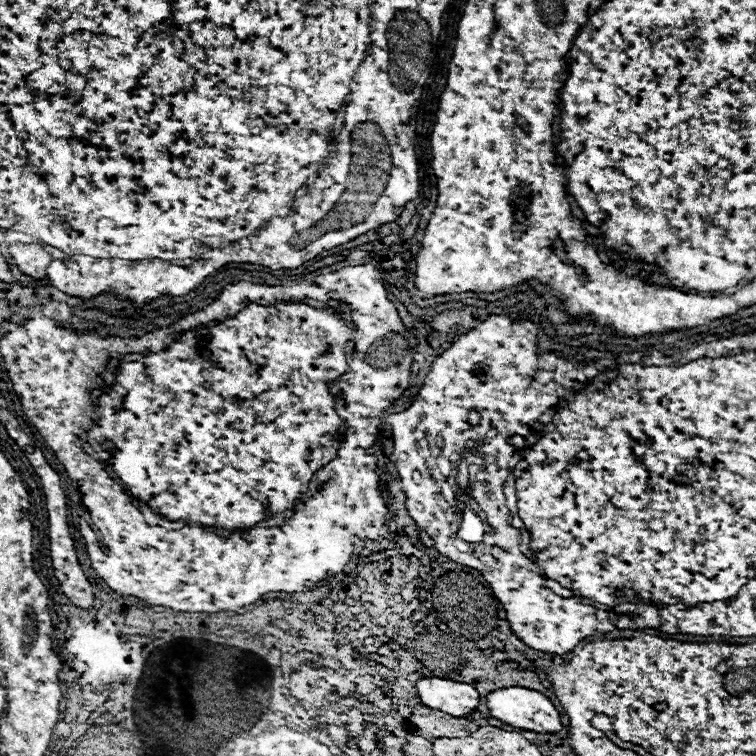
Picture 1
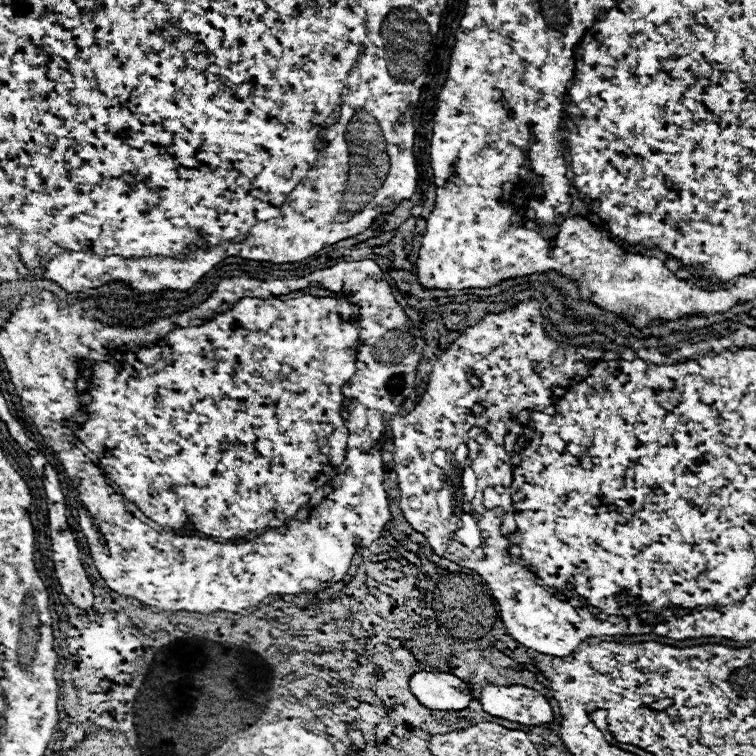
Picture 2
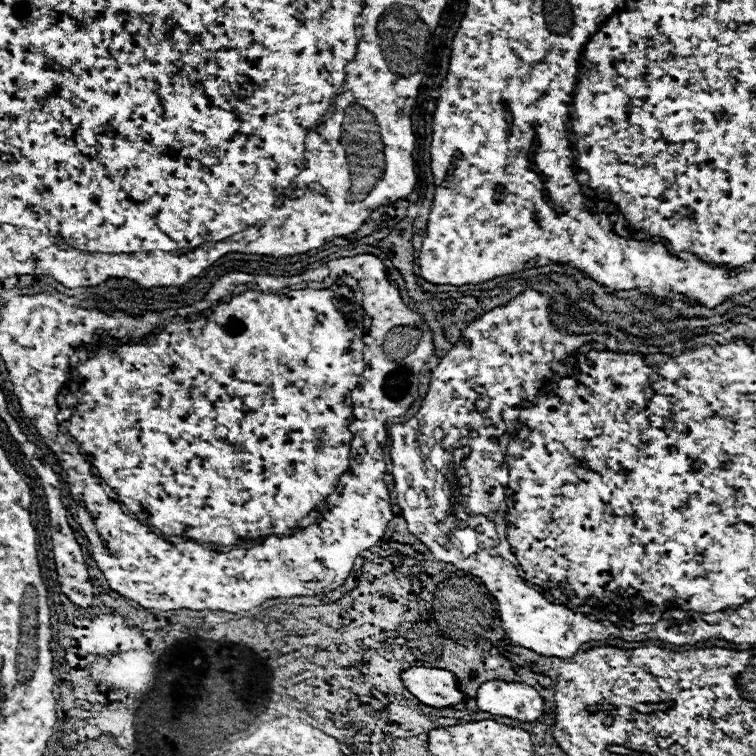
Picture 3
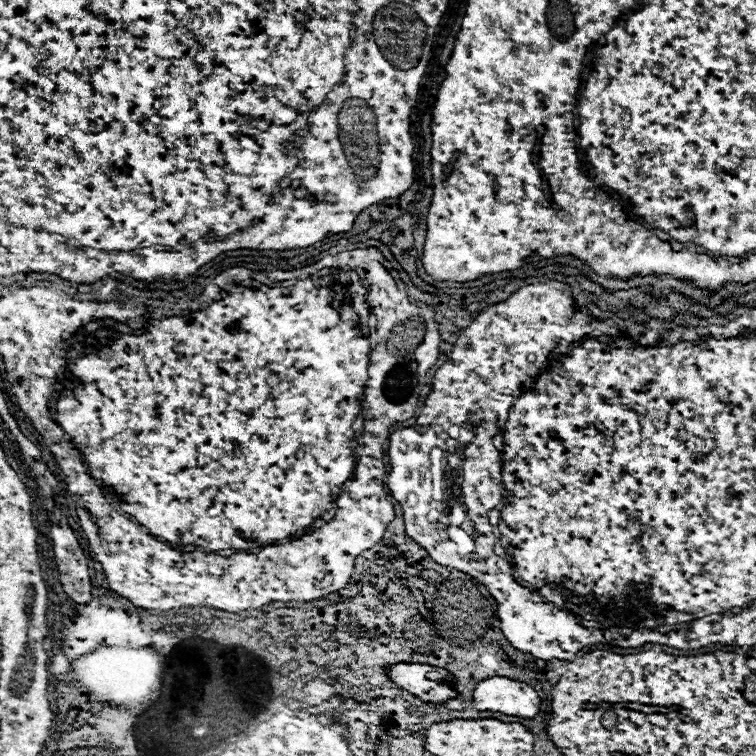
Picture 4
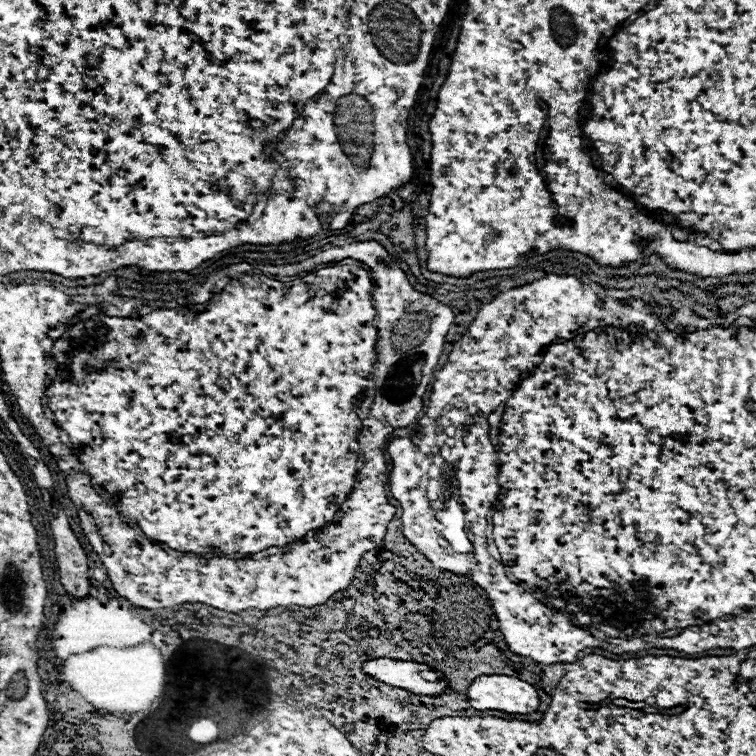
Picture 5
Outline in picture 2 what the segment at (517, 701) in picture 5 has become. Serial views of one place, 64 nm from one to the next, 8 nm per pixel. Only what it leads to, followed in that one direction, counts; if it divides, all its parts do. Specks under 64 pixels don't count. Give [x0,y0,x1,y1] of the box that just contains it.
[480,686,554,726]

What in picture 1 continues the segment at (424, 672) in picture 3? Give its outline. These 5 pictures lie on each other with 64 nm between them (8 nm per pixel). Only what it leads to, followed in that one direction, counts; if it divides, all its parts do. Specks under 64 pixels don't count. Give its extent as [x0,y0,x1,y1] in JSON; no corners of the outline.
[416,678,480,716]

